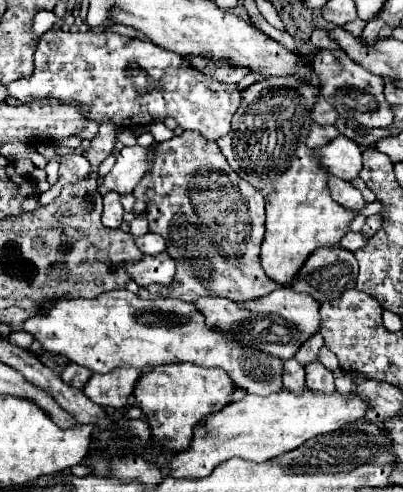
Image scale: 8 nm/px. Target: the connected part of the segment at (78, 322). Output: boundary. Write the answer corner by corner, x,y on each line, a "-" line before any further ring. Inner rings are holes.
127,289
107,291
95,299
59,299
47,317
35,315
27,319
25,331
31,333
43,349
67,355
69,361
101,375
117,367
145,369
189,361
203,367
221,367
235,383
235,389
253,395
271,395
283,389
283,359
263,355
225,331
207,327
203,315
195,311
195,305
181,299
145,301

